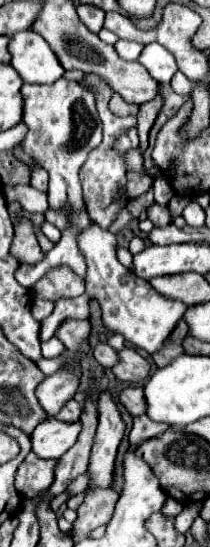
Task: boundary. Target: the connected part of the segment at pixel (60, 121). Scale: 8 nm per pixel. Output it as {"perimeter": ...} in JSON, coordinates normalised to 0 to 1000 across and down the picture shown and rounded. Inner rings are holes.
{"perimeter":[[[276,144],[238,155],[133,155],[114,152],[105,163],[114,181],[114,207],[105,225],[133,229],[133,243],[95,261],[95,272],[133,280],[181,305],[219,309],[238,320],[238,346],[229,346],[229,371],[248,382],[333,382],[333,408],[295,422],[295,437],[257,448],[238,463],[210,466],[200,477],[171,484],[95,484],[76,495],[76,514],[114,525],[152,525],[210,499],[267,492],[267,488],[333,488],[371,506],[410,506],[410,477],[371,452],[371,430],[438,411],[438,404],[410,393],[400,367],[390,367],[390,346],[371,327],[371,309],[410,294],[419,280],[476,265],[486,258],[486,229],[476,214],[448,196],[448,174],[400,166],[362,148]]]}

